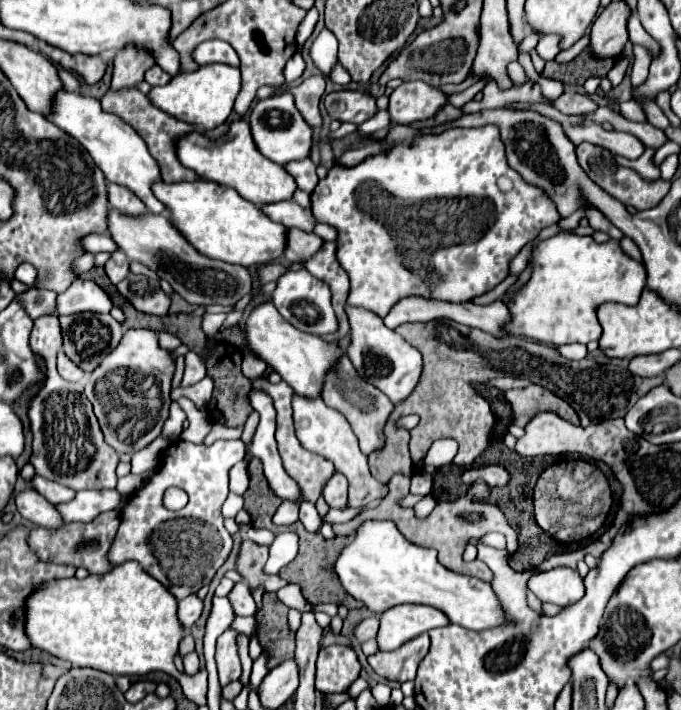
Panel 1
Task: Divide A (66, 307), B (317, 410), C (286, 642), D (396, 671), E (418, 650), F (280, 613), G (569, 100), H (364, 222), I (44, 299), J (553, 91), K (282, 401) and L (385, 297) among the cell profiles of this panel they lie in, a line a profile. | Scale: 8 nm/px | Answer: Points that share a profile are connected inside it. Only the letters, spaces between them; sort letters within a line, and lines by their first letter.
A
B
C F
D E
G
H L
I
J
K

